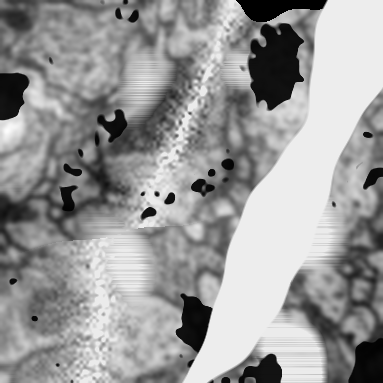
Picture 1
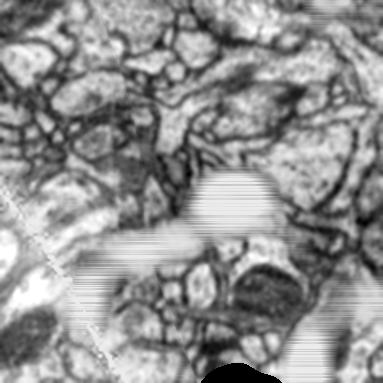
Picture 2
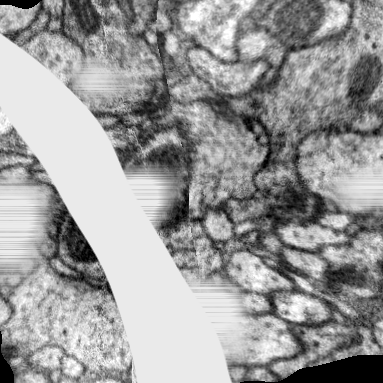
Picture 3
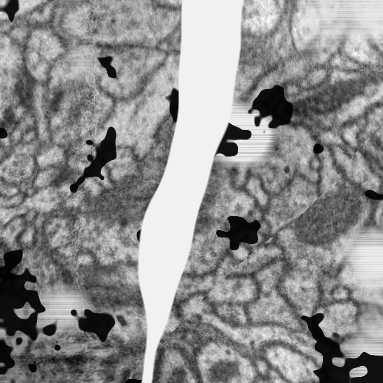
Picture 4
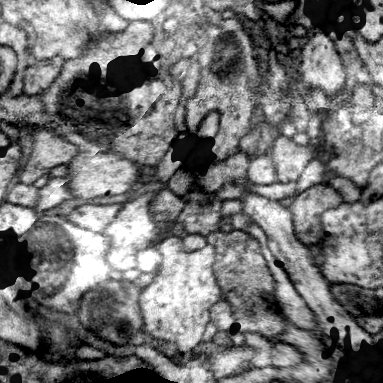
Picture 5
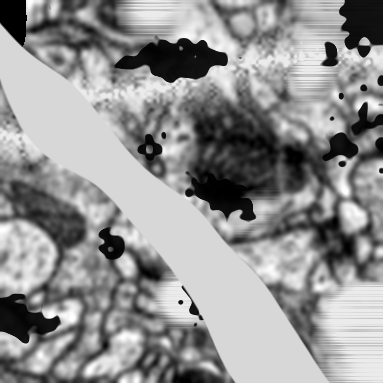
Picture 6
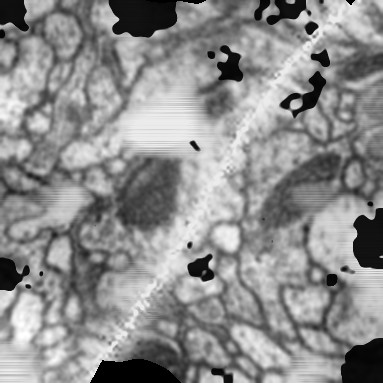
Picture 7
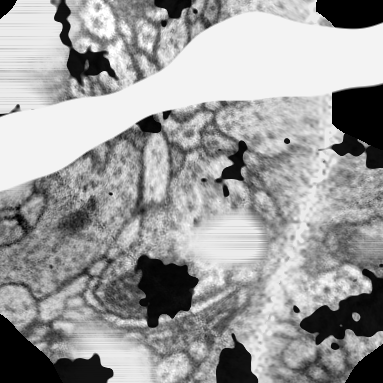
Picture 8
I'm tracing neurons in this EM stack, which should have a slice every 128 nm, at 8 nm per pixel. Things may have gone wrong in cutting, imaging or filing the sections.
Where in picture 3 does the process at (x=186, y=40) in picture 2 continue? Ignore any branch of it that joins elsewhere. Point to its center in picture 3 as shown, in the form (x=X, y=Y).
(x=229, y=80)

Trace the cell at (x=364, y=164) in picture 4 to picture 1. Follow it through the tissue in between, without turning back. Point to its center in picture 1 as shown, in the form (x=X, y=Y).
(x=26, y=221)

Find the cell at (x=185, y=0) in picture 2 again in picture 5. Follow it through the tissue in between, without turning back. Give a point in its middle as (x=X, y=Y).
(x=379, y=181)

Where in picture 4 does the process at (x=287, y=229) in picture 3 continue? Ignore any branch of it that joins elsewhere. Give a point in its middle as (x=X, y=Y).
(x=336, y=322)

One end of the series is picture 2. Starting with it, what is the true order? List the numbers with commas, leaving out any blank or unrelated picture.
2, 5, 8, 3, 1, 6, 7, 4

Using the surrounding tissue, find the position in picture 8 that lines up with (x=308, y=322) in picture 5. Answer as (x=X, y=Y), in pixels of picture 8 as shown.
(x=373, y=208)

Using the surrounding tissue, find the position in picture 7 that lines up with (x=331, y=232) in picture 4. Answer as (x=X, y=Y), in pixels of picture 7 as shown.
(x=296, y=208)

